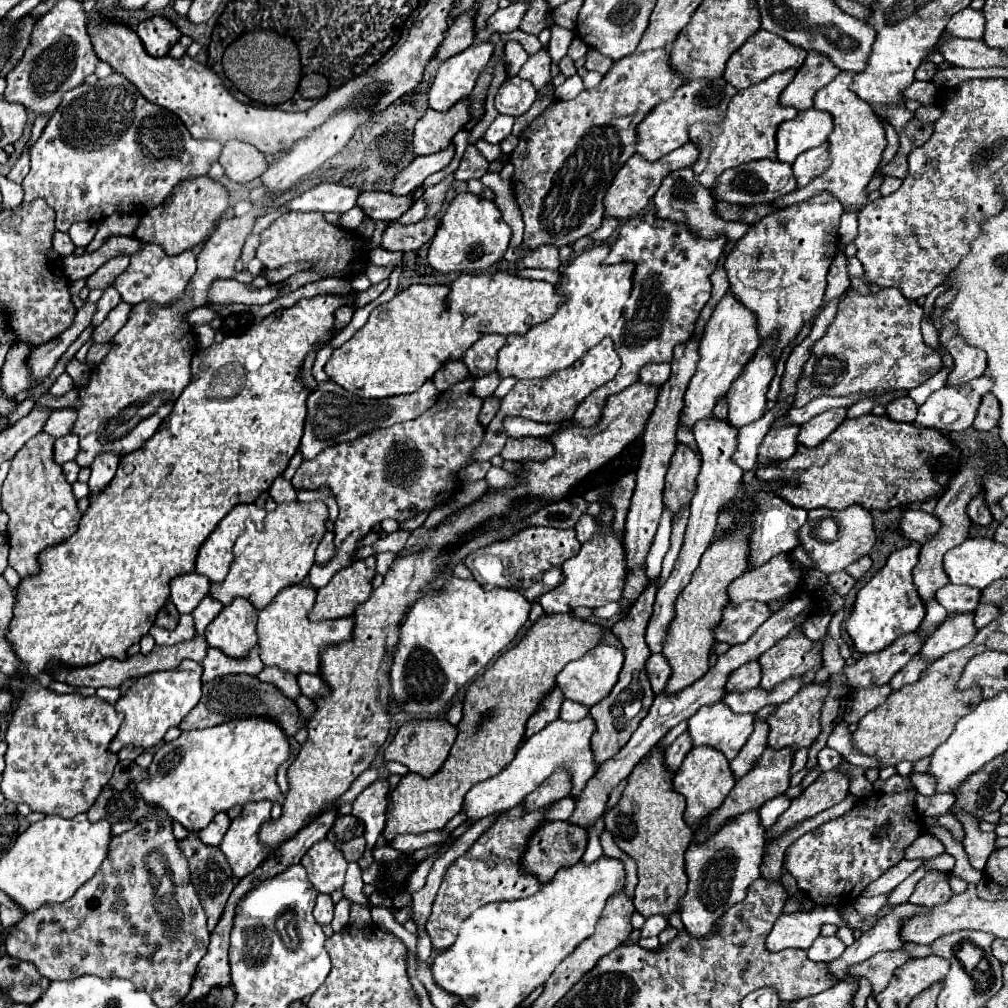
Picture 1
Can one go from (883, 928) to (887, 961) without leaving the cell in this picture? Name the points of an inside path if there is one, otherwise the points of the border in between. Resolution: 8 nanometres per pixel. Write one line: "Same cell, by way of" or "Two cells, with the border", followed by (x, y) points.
Two cells, with the border (850, 975), (848, 969), (853, 964), (864, 962), (865, 960), (871, 958), (871, 956), (874, 956), (879, 952), (895, 951), (903, 947)

